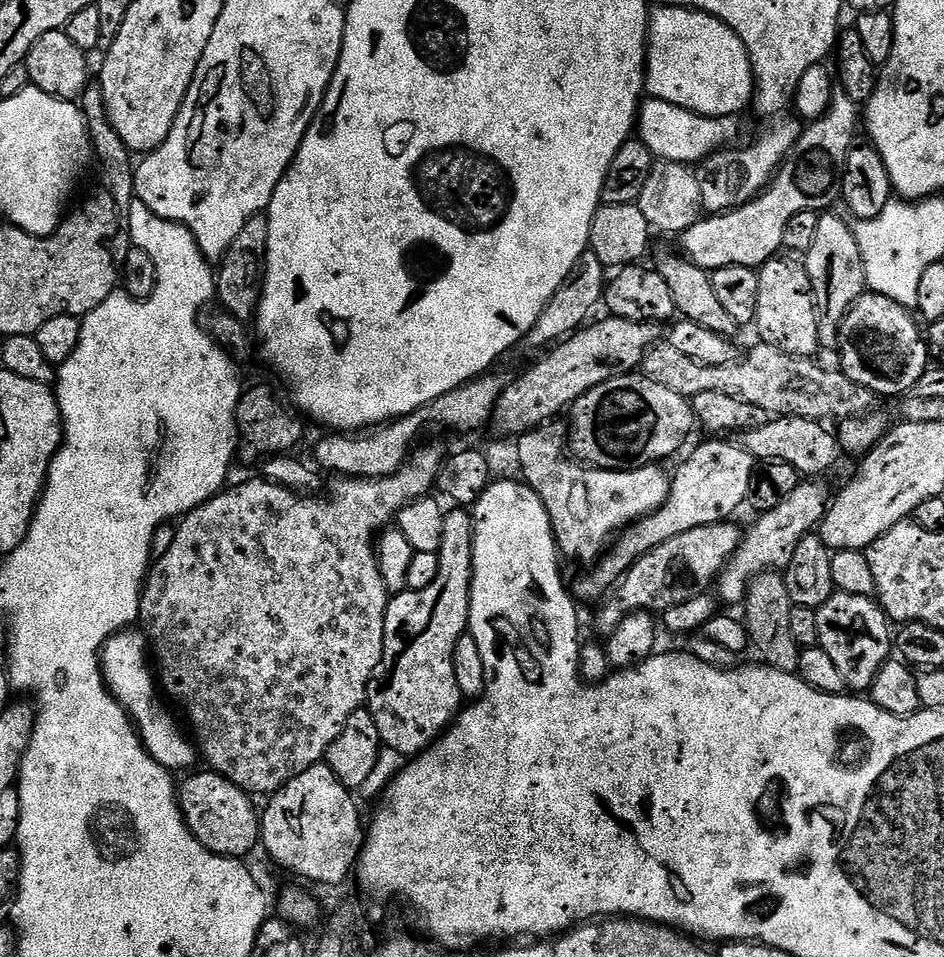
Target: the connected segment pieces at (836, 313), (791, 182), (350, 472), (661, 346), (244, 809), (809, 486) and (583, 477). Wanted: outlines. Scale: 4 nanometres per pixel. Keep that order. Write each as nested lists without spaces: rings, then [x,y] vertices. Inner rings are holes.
[[[824,214],[820,216],[820,221],[818,222],[818,230],[814,234],[814,242],[810,246],[810,250],[803,257],[802,263],[804,268],[810,274],[810,286],[812,287],[812,297],[816,303],[816,313],[820,316],[818,318],[818,338],[820,339],[821,349],[827,350],[827,348],[835,349],[840,342],[840,323],[844,320],[844,315],[850,310],[850,306],[854,306],[854,302],[859,296],[863,296],[866,291],[866,274],[864,273],[864,263],[862,262],[862,254],[858,250],[858,242],[854,242],[854,234],[850,230],[848,225],[848,220],[845,217],[840,216],[828,216],[832,214]]]
[[[833,91],[828,101],[827,110],[801,131],[796,143],[792,145],[792,149],[785,156],[783,164],[776,169],[772,179],[768,181],[767,188],[759,196],[742,206],[731,208],[728,212],[705,215],[694,226],[690,226],[690,230],[686,230],[678,240],[678,243],[684,247],[681,248],[683,255],[710,274],[726,266],[746,266],[759,269],[760,265],[773,259],[779,253],[776,251],[781,251],[784,248],[782,234],[786,234],[786,225],[790,222],[790,218],[803,212],[823,213],[825,210],[831,209],[828,207],[835,200],[837,203],[841,199],[840,187],[844,177],[846,154],[857,139],[856,112],[858,112],[858,105],[845,92]]]
[[[485,374],[475,380],[469,380],[461,388],[430,402],[417,412],[389,420],[387,424],[363,434],[328,434],[316,448],[316,460],[326,471],[336,472],[332,474],[340,478],[373,480],[394,474],[421,443],[420,432],[428,432],[431,428],[449,428],[452,432],[476,432],[483,424],[487,425],[491,421],[498,398],[506,387],[506,380],[492,375]]]
[[[657,342],[644,355],[642,375],[666,390],[674,390],[679,396],[694,397],[714,390],[738,398],[738,402],[750,402],[750,406],[762,406],[773,417],[793,416],[821,422],[839,422],[849,416],[863,416],[875,409],[878,397],[866,386],[851,380],[842,370],[819,368],[815,359],[807,356],[791,356],[768,344],[757,343],[748,357],[731,364],[710,366],[686,358],[667,342]]]
[[[211,770],[193,771],[185,784],[178,788],[180,809],[186,826],[216,856],[248,858],[261,843],[260,817],[258,808],[252,805],[253,797],[244,792],[234,782]]]
[[[816,478],[805,479],[774,510],[761,512],[755,517],[749,528],[743,533],[738,550],[728,560],[728,565],[720,571],[714,584],[714,592],[721,601],[728,604],[743,605],[750,582],[756,576],[773,570],[783,570],[790,566],[790,558],[794,558],[794,550],[802,538],[813,535],[819,529],[820,521],[828,513],[830,492],[820,485]]]
[[[553,418],[525,432],[515,441],[516,456],[524,471],[523,483],[542,498],[542,506],[546,506],[546,514],[550,514],[557,548],[567,559],[569,556],[580,564],[592,566],[604,555],[613,537],[664,505],[672,489],[672,481],[660,464],[619,472],[577,462],[566,447],[568,430],[562,421]]]

